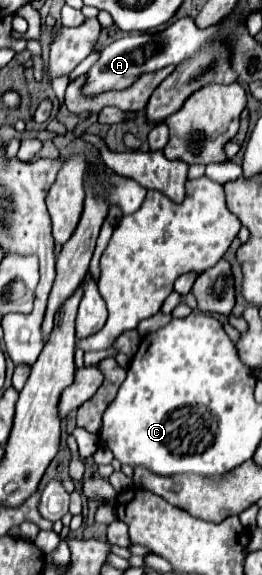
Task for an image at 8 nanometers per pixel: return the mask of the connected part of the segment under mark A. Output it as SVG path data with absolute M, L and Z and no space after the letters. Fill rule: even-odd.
M185 16L177 22L173 22L167 30L156 34L129 34L121 40L115 40L113 44L105 46L99 52L99 60L89 68L85 74L85 84L83 84L83 96L93 98L97 94L103 94L107 90L125 90L131 86L141 74L161 70L169 64L179 64L187 58L191 58L201 44L205 44L213 34L217 34L219 26L211 28L195 28L193 18Z

